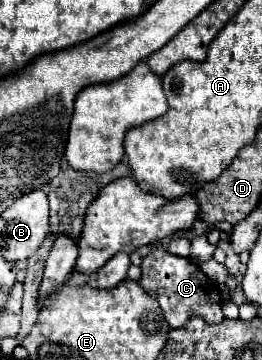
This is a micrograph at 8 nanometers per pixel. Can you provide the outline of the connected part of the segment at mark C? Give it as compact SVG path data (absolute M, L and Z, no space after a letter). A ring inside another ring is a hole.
M155 249L155 253L147 255L141 263L141 279L139 285L149 293L155 295L161 311L171 327L183 327L187 321L187 315L191 311L199 313L207 323L223 321L223 297L221 291L209 281L209 277L201 271L199 265L185 257L175 257L167 253L165 249Z

